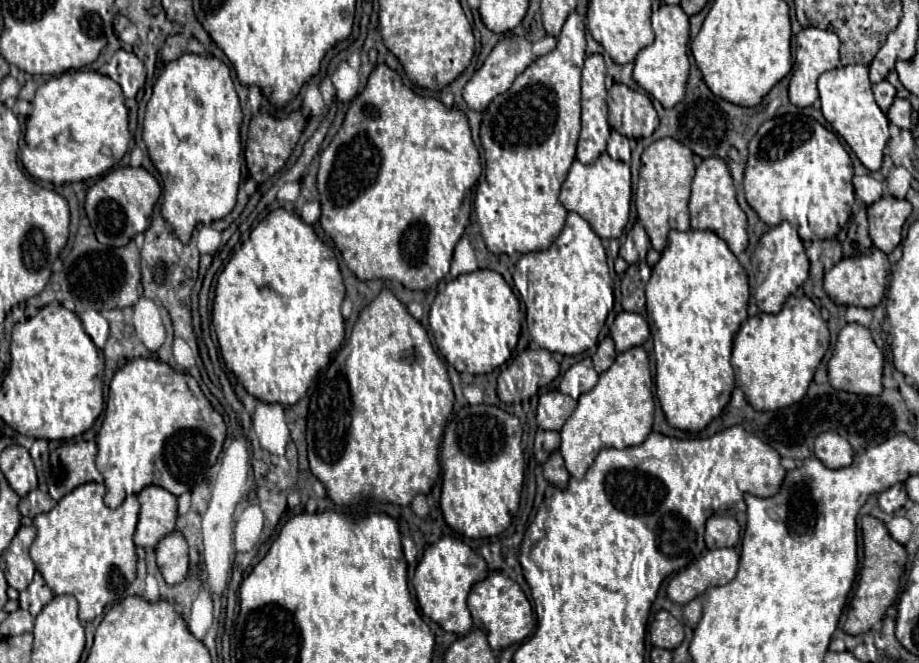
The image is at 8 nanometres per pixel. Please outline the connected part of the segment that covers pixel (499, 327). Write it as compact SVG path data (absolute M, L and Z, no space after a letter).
M475 270L473 274L461 274L461 278L451 280L437 296L429 312L429 328L433 332L436 347L445 356L445 360L455 366L457 372L469 374L487 374L497 366L505 364L517 346L521 330L521 306L511 286L495 270Z

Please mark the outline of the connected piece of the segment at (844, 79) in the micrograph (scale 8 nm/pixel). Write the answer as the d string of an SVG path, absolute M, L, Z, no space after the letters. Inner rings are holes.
M853 64L853 66L839 66L835 70L823 72L819 76L819 96L821 96L821 110L825 120L831 128L845 138L857 158L863 162L865 168L879 170L883 160L883 150L889 140L889 120L877 106L871 90L869 80L869 66L867 64Z

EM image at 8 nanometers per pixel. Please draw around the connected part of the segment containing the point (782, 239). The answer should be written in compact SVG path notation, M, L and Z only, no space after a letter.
M789 222L769 228L759 238L759 244L751 258L751 272L749 272L749 288L759 310L767 314L777 314L785 298L791 296L807 280L807 272L809 272L809 260L805 256L805 248L797 230Z

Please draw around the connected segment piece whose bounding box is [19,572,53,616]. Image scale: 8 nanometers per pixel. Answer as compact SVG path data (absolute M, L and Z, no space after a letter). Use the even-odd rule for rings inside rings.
M37 572L33 582L19 594L19 602L23 610L29 610L33 616L37 616L41 612L41 608L53 598L53 592L49 590L49 586L45 584L43 576Z

